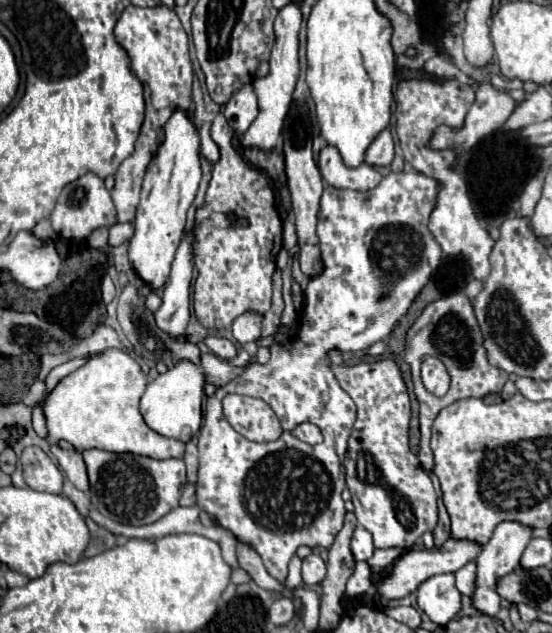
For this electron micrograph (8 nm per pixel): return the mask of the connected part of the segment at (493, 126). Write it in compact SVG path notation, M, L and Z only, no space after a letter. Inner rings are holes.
M480 85L480 89L478 89L476 93L478 93L478 95L476 95L476 101L474 101L474 105L468 109L466 119L464 119L464 125L458 127L458 129L448 127L448 125L440 125L440 127L434 131L434 135L432 135L430 143L428 143L430 149L434 149L434 151L452 149L454 153L462 155L462 153L470 151L482 137L492 135L492 133L510 117L510 113L512 113L514 107L518 105L508 93L502 93L502 91L494 89L492 85Z

